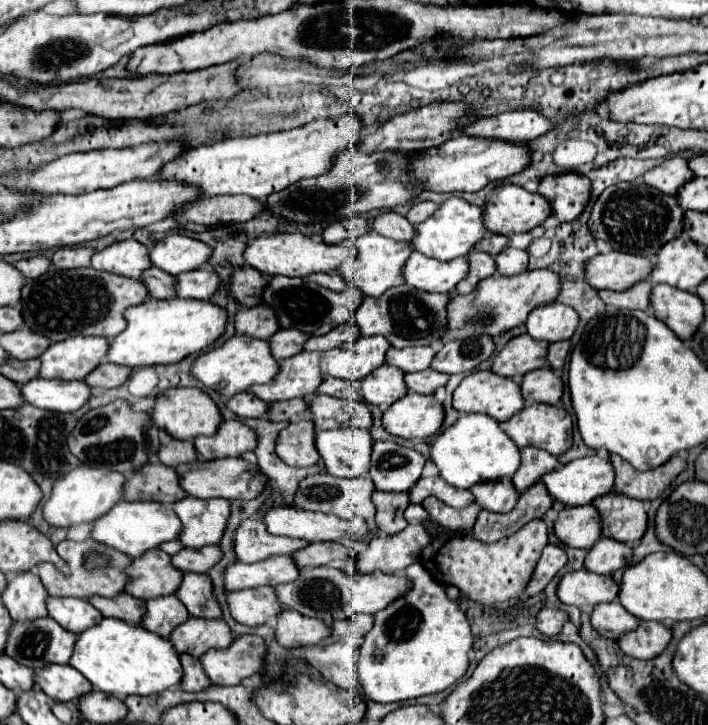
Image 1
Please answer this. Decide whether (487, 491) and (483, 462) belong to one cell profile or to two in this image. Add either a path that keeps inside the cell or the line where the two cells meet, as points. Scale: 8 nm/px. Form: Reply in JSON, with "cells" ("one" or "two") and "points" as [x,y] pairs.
{"cells":"two","points":[[470,489],[473,488],[476,484],[482,482],[496,481],[502,478],[511,478]]}

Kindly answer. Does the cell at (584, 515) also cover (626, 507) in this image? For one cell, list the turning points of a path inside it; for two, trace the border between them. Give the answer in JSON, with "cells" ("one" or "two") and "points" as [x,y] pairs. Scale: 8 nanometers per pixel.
{"cells":"two","points":[[592,504],[598,509],[599,517],[601,517],[603,537]]}

